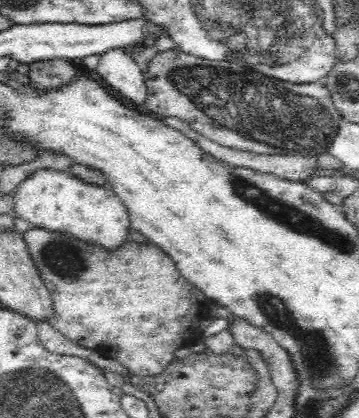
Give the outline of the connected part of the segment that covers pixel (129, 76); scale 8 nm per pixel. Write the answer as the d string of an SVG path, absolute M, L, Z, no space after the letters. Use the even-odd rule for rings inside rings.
M112 47L98 56L96 72L113 92L120 94L138 110L144 110L146 85L143 70L124 47Z

